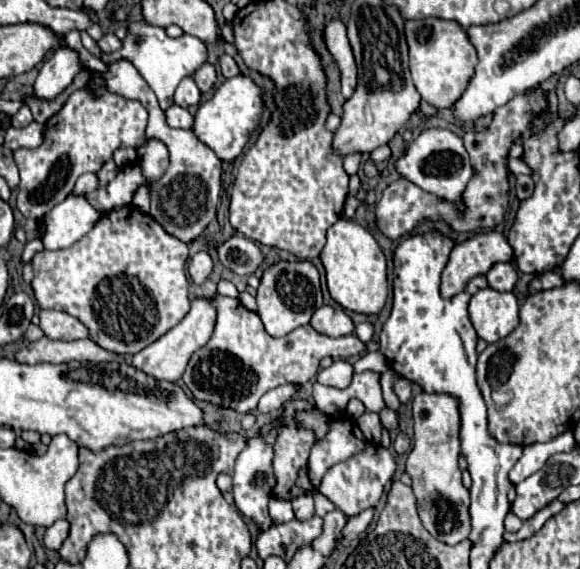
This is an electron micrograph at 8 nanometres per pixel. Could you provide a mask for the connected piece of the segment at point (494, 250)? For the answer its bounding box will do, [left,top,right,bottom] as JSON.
[441,232,513,298]

